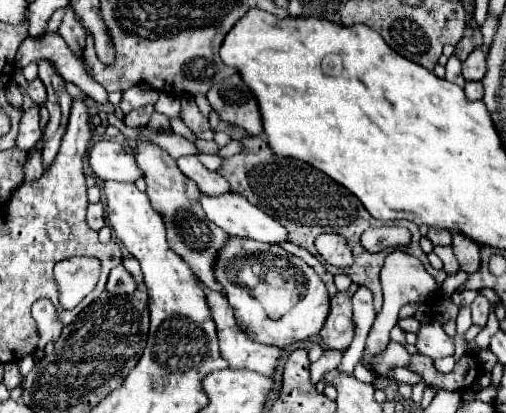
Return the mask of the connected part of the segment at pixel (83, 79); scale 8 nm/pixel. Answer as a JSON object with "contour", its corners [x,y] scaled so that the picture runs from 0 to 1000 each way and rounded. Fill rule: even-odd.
{"contour":[[[115,77],[83,82],[79,92],[51,92],[40,107],[36,131],[32,131],[32,155],[40,165],[55,160],[59,150],[79,150],[79,145],[95,145],[126,194],[146,199],[182,242],[190,242],[198,252],[213,247],[213,223],[170,179],[158,145],[134,116],[134,107],[123,97],[123,87]]]}

